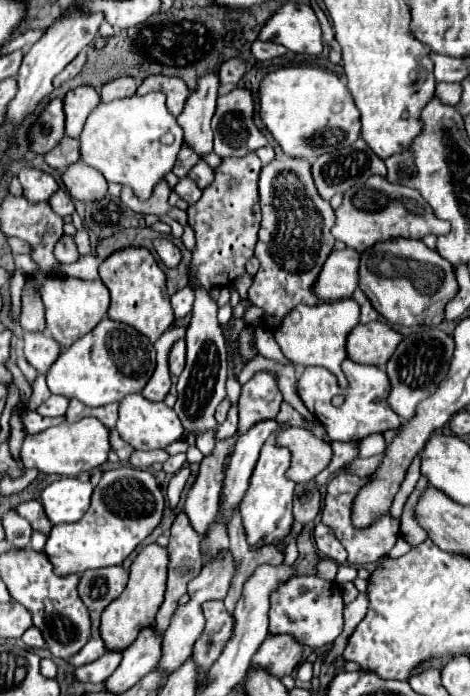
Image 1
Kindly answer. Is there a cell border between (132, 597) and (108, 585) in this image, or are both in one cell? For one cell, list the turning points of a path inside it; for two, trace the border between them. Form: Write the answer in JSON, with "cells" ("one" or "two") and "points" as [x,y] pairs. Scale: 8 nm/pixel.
{"cells":"two","points":[[100,625],[100,617],[105,608],[108,608],[108,605],[112,604],[113,600],[116,600],[124,592],[125,586],[128,584],[129,570]]}

